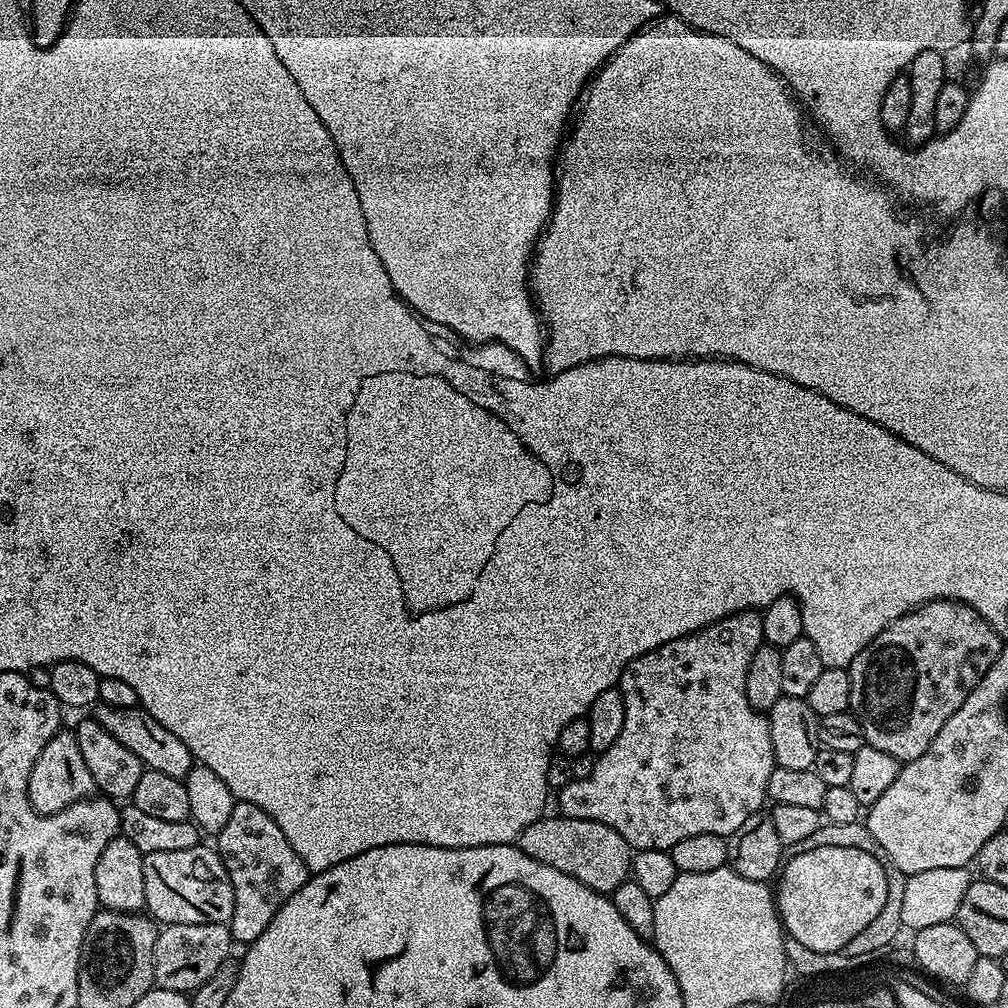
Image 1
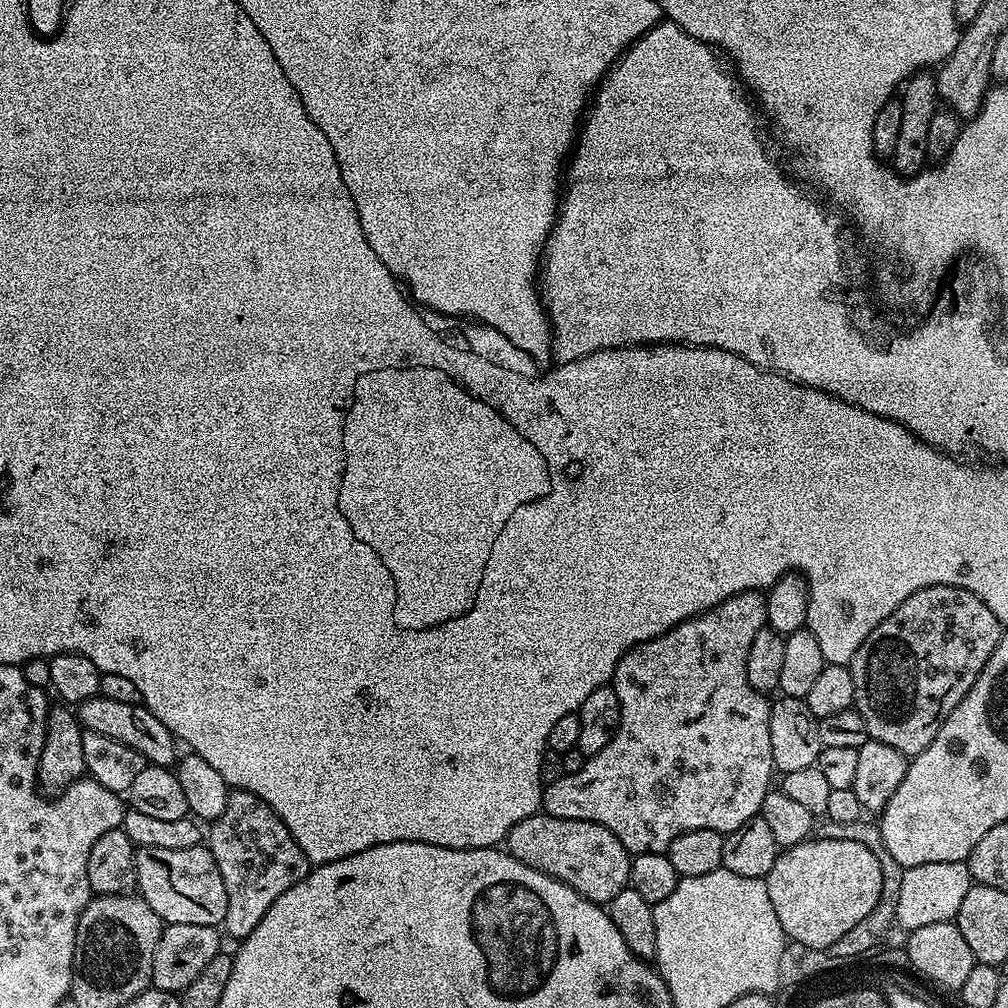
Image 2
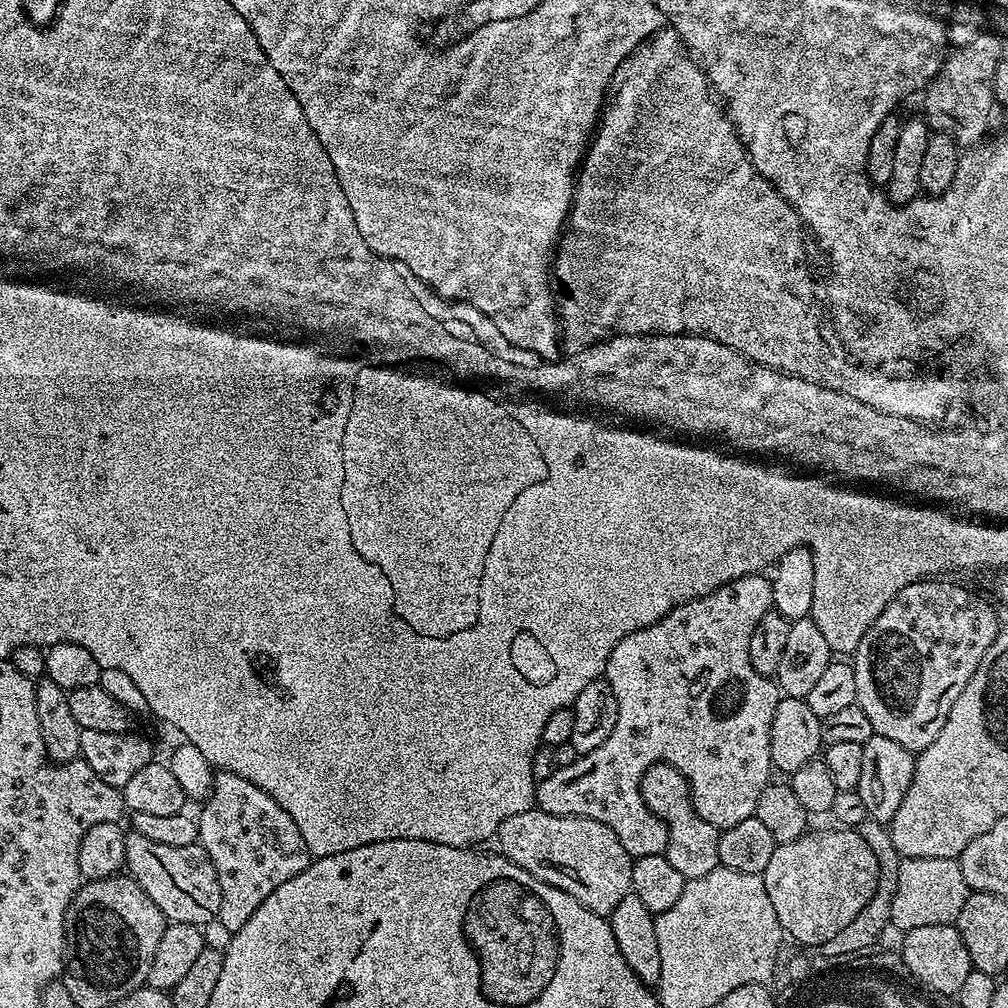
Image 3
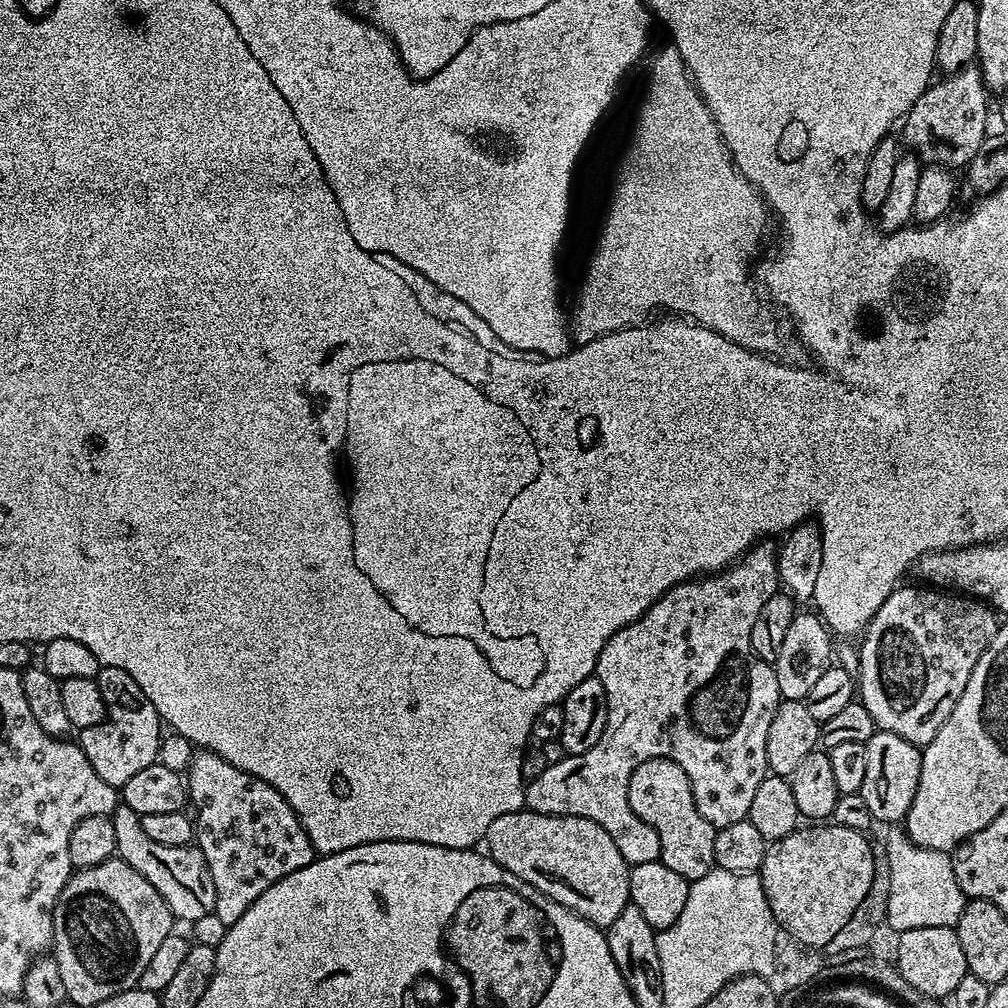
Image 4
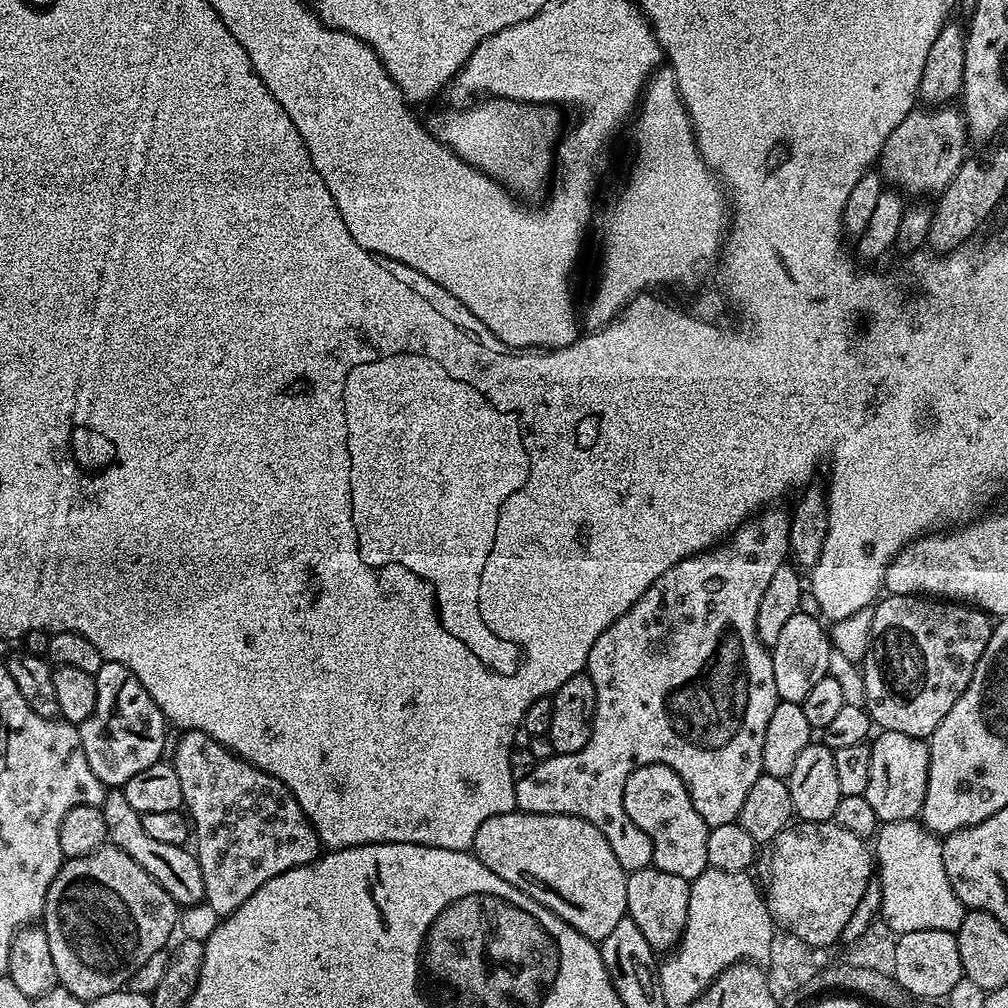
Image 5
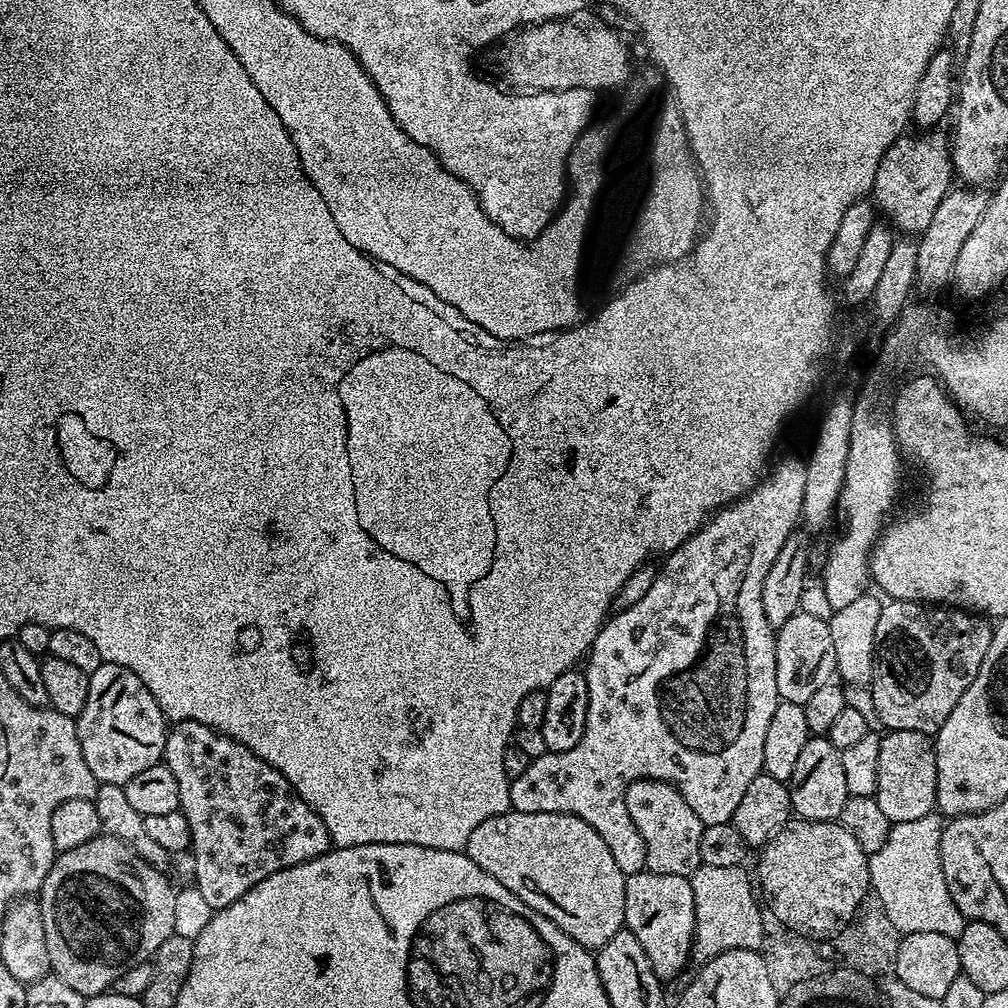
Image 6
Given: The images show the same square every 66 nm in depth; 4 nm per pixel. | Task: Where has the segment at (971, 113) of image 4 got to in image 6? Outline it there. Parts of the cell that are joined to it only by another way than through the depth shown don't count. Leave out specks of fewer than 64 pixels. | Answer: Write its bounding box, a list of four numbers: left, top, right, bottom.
[870,130,953,234]

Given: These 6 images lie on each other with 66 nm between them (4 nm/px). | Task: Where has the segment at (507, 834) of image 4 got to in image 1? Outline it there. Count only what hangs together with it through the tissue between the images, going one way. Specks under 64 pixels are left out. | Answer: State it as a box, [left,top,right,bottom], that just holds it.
[518,814,634,894]

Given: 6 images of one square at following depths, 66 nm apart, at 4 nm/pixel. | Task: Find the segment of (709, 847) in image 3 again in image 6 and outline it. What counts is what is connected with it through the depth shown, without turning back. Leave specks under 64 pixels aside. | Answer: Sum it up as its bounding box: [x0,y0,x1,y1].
[624,780,706,878]

